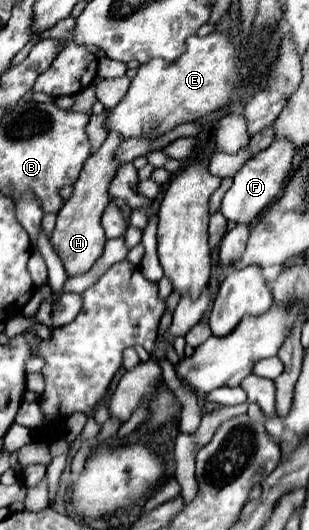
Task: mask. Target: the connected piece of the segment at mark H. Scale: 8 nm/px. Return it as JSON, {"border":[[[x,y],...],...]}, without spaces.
{"border":[[[117,132],[107,134],[101,148],[85,160],[79,180],[73,186],[73,190],[75,190],[73,196],[65,202],[65,206],[61,208],[61,214],[57,214],[57,226],[53,230],[51,244],[57,250],[69,276],[87,272],[103,252],[107,238],[105,238],[105,232],[101,226],[101,216],[103,216],[103,210],[107,208],[107,204],[111,202],[109,184],[111,184],[113,176],[117,174],[117,168],[121,166],[121,164],[117,164],[115,156],[113,156],[115,148],[119,148],[121,142],[123,140],[121,140],[121,136],[117,136]]]}

